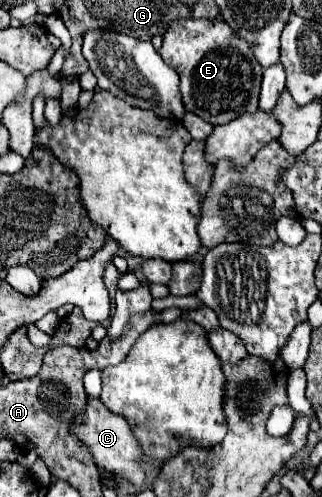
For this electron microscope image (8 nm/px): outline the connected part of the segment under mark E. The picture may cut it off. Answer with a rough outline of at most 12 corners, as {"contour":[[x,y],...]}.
{"contour":[[221,18],[175,20],[159,54],[187,112],[257,112],[263,68]]}

